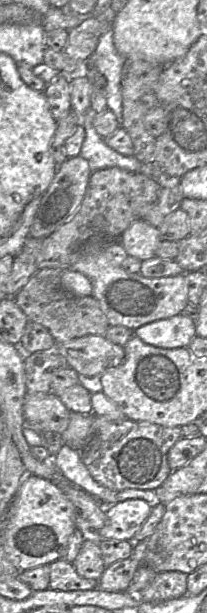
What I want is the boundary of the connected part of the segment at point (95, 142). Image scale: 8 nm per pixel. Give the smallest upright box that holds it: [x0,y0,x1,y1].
[79,108,143,173]

